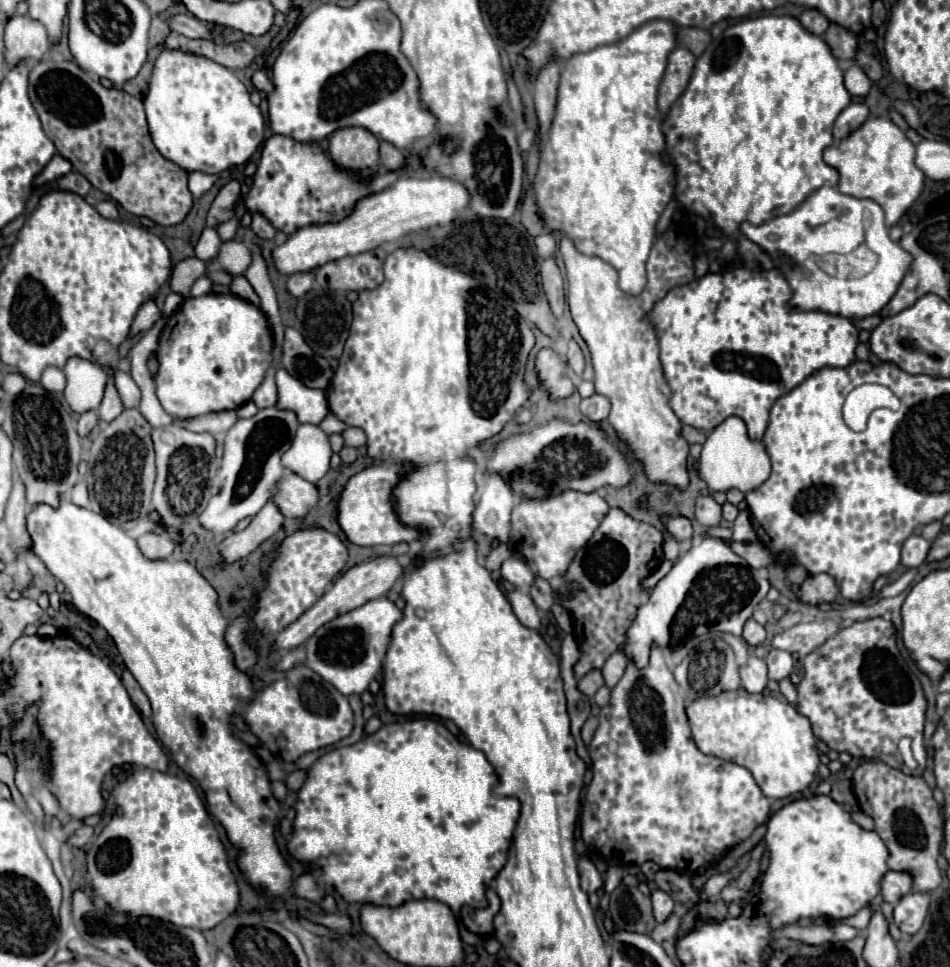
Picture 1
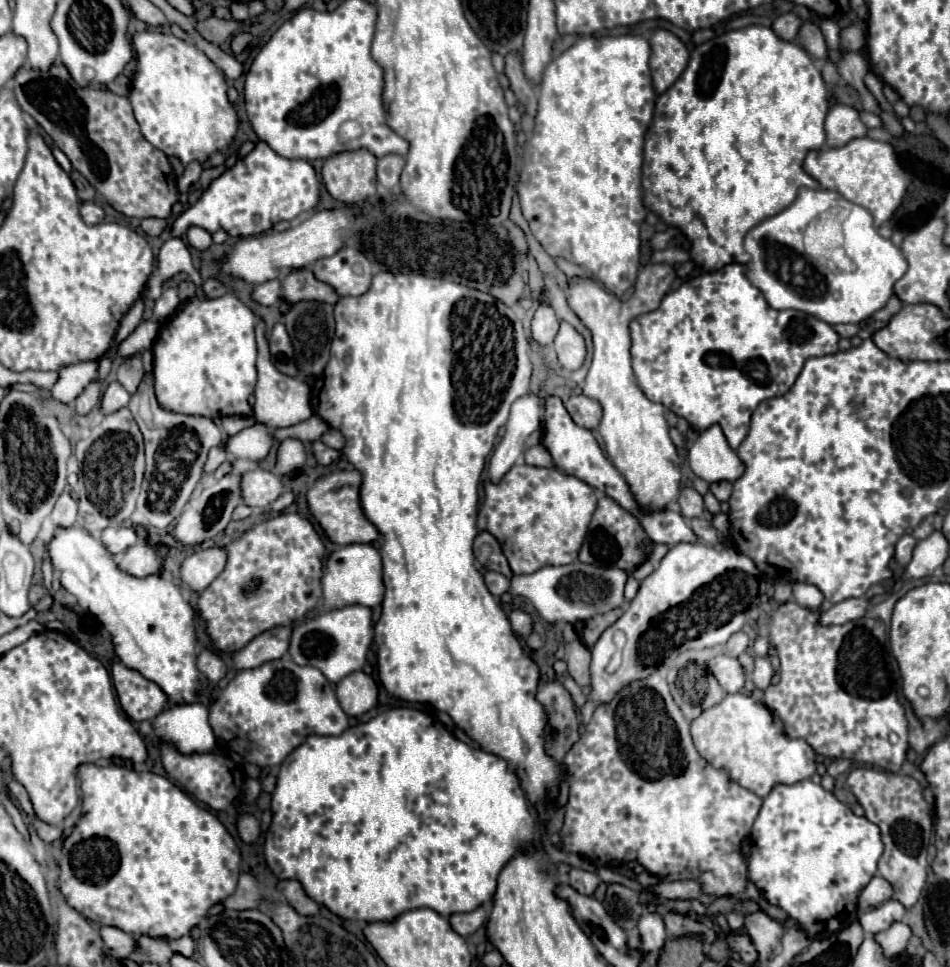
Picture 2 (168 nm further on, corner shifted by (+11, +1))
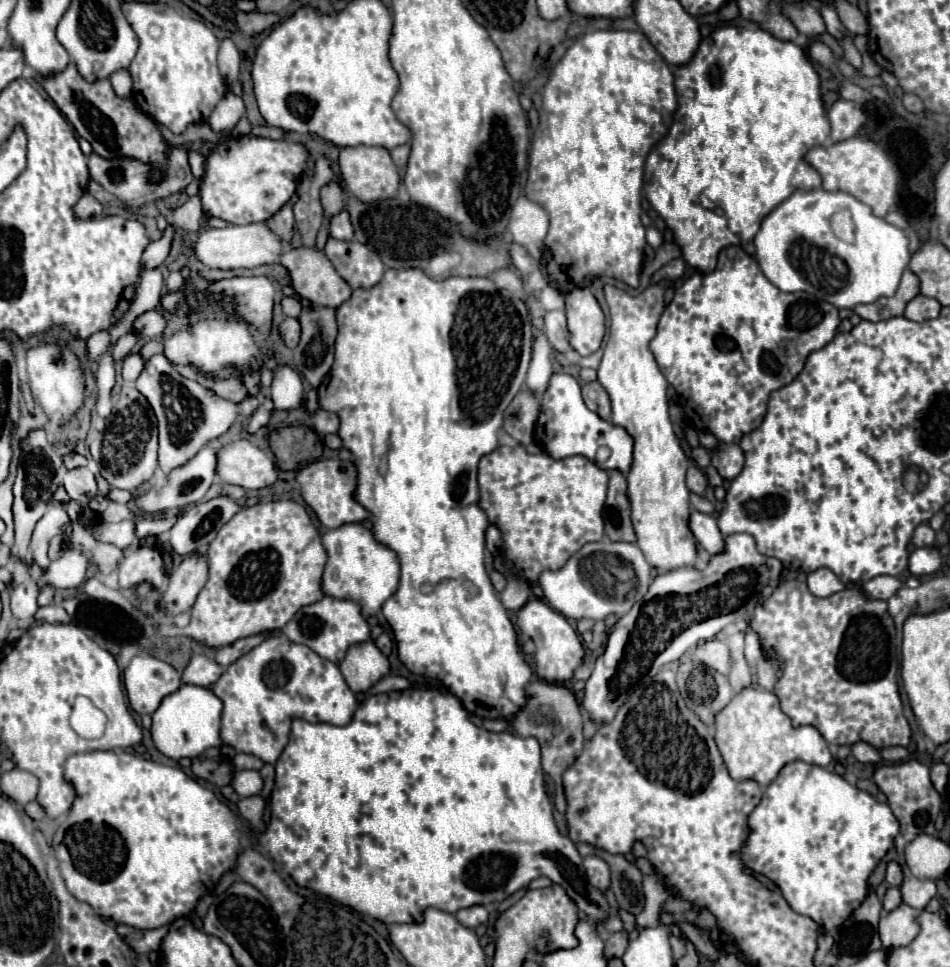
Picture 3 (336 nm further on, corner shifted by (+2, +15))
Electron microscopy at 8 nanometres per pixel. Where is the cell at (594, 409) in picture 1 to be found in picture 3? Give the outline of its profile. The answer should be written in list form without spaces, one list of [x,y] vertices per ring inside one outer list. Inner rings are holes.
[[[588,382],[582,386],[582,398],[584,404],[596,412],[600,418],[608,420],[610,418],[610,398],[606,394],[606,390],[598,384],[598,382]]]

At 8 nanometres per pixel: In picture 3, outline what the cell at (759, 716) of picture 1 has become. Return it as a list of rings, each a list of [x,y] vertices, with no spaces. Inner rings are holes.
[[[752,686],[738,692],[730,704],[716,714],[714,740],[730,776],[736,780],[756,780],[760,786],[768,786],[788,762],[802,760],[818,766],[832,762],[828,742],[814,726],[794,728],[790,718],[780,710],[776,694]]]

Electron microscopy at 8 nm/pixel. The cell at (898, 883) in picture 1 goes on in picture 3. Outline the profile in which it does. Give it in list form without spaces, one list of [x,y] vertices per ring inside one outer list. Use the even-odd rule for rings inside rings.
[[[888,862],[888,868],[886,868],[886,882],[890,886],[900,886],[902,884],[902,870],[896,862]]]

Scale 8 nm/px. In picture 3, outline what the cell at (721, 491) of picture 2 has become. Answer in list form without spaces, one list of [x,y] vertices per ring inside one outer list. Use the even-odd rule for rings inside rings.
[[[720,444],[716,452],[712,452],[712,466],[720,472],[724,480],[732,480],[742,470],[744,456],[738,444]]]

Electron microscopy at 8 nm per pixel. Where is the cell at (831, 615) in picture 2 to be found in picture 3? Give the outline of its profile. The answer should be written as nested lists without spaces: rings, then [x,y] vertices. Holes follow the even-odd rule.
[[[876,576],[860,586],[862,594],[870,600],[888,600],[900,588],[900,580],[894,576]]]

